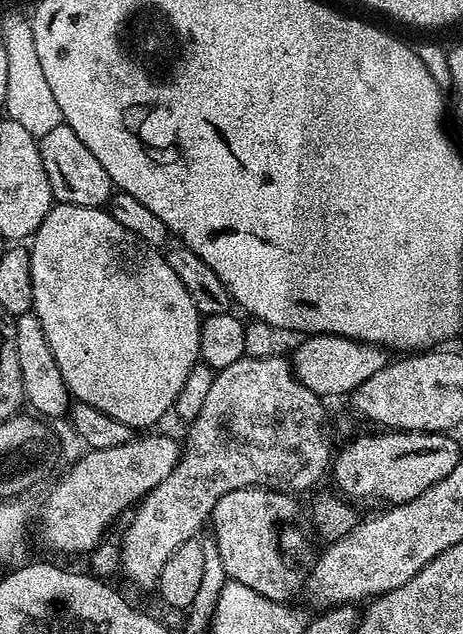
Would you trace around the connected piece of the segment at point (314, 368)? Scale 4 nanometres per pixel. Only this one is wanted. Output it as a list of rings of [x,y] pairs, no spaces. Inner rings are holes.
[[[331,333],[303,336],[292,351],[294,378],[304,387],[308,387],[308,391],[323,399],[342,396],[345,398],[366,379],[376,374],[376,371],[380,371],[387,362],[388,357],[383,346],[370,345],[367,341],[353,341]]]

